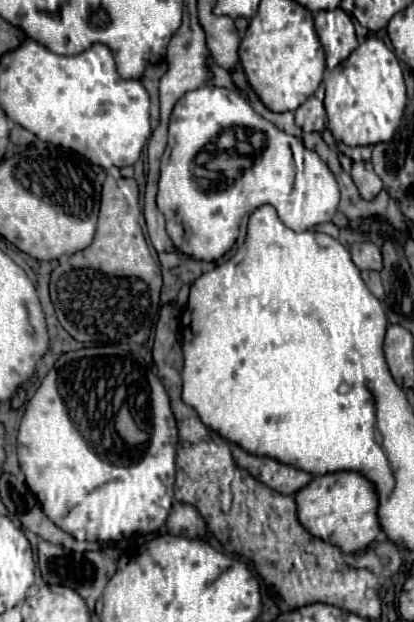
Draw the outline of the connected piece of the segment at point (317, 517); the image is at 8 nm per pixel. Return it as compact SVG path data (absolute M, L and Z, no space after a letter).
M333 472L315 476L305 488L301 488L301 492L295 494L295 502L301 526L315 538L339 546L345 554L367 548L381 530L377 522L375 488L365 476L357 472Z

